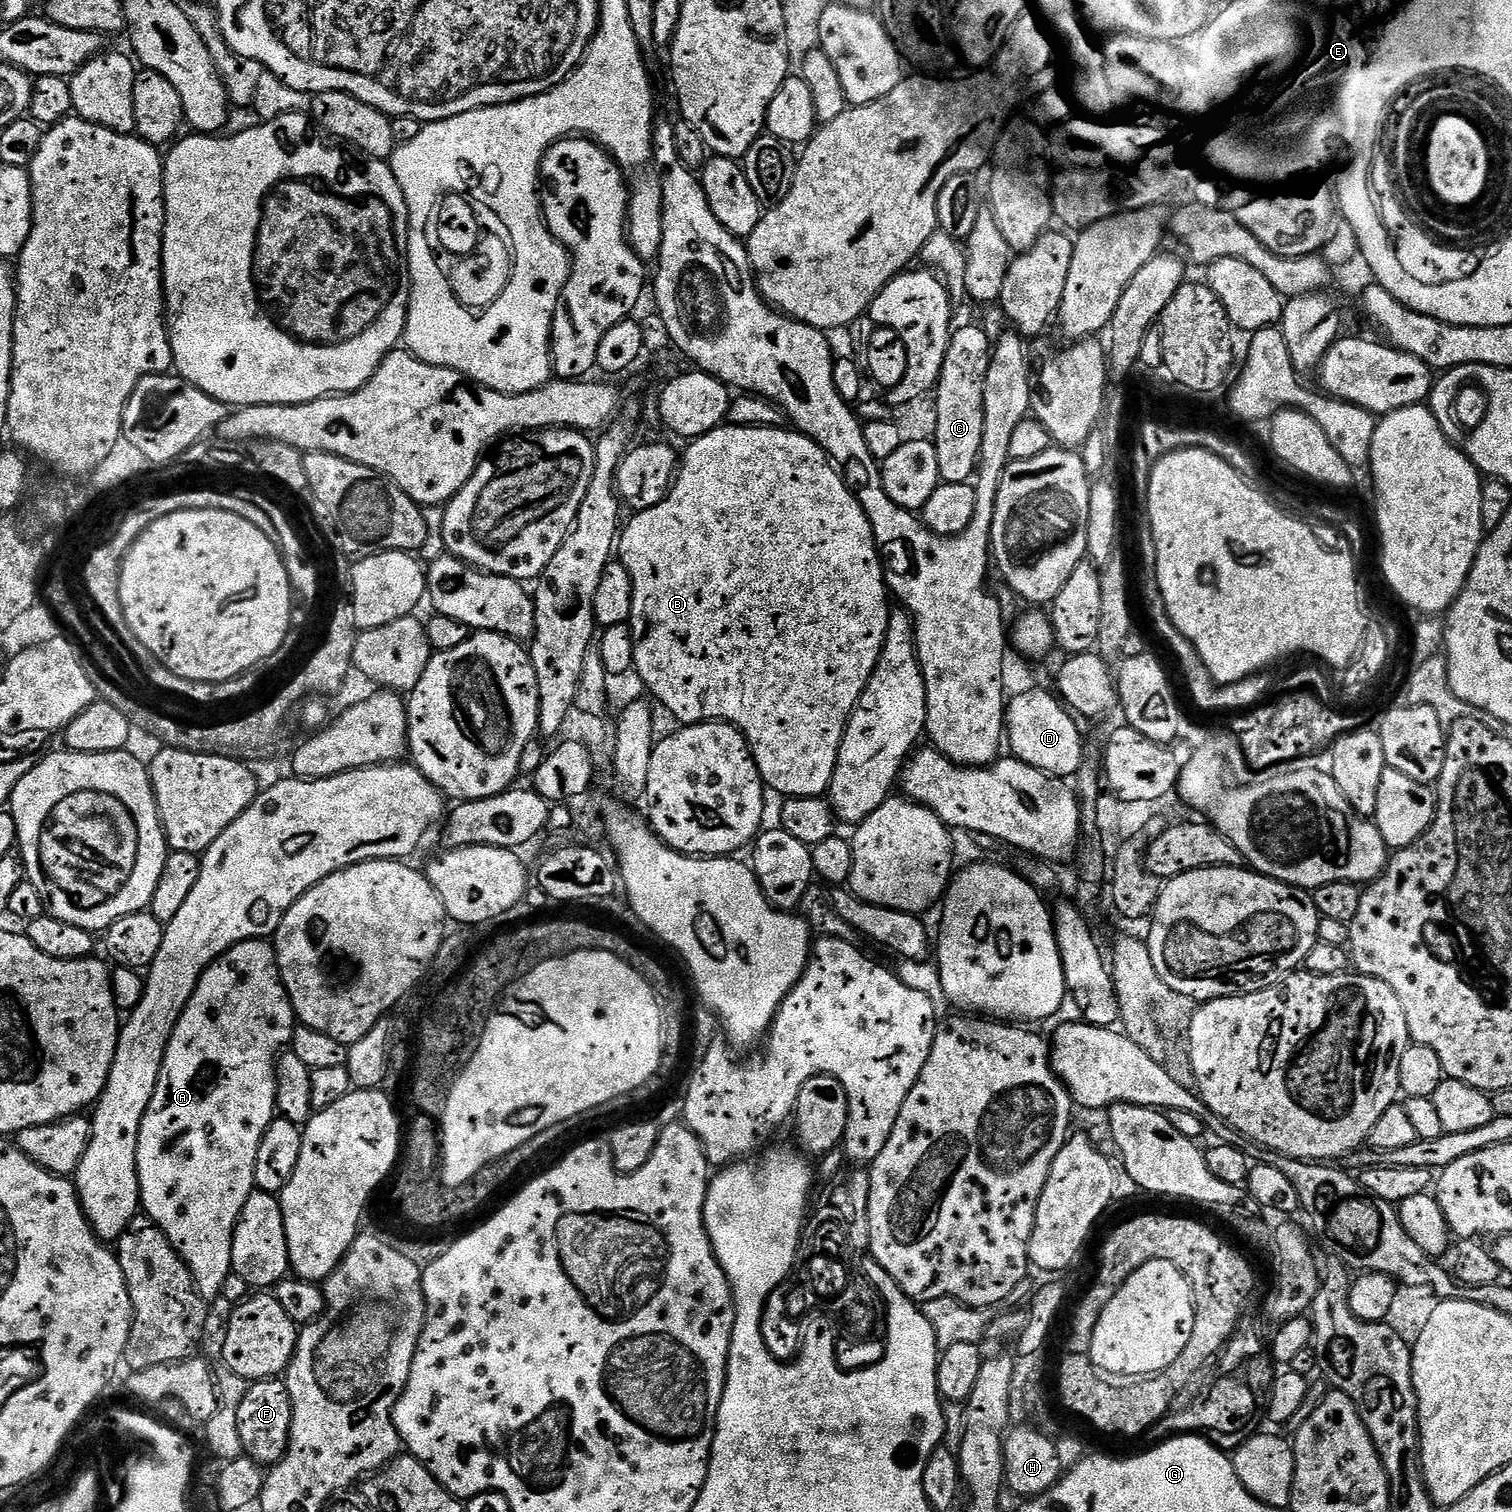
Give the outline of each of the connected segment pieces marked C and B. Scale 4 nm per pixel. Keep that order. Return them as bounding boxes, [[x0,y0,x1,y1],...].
[[932,326,992,484],[618,426,890,798]]

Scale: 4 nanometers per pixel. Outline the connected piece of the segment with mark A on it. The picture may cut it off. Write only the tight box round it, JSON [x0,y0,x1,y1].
[138,939,298,1301]

